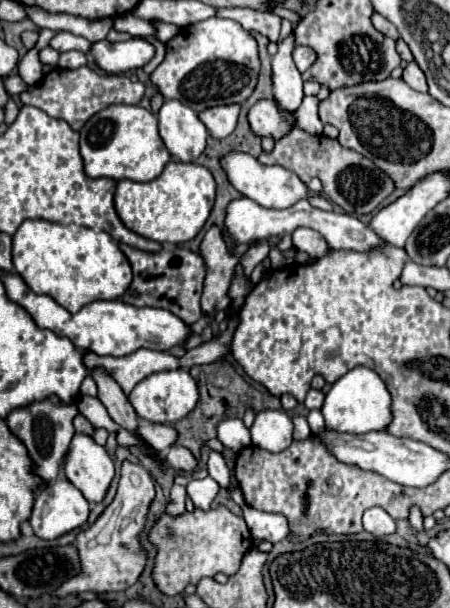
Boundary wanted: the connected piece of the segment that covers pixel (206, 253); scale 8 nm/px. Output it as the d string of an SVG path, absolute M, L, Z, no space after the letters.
M212 226L206 232L200 252L206 258L208 266L204 292L202 292L202 312L212 314L222 306L228 306L226 290L230 288L230 278L234 276L234 266L238 264L238 258L230 254L226 240L216 226Z

